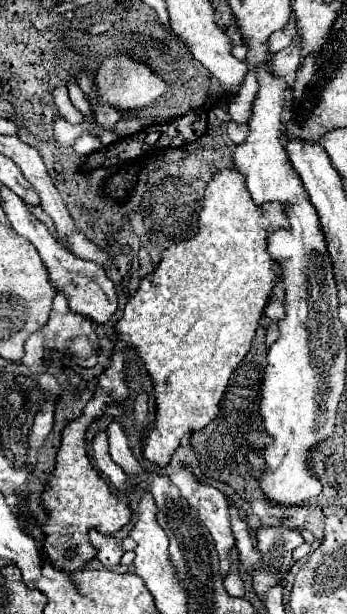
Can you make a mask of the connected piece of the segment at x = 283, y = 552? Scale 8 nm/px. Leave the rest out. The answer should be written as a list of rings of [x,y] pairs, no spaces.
[[[280,526],[260,528],[256,536],[258,536],[256,546],[262,554],[264,570],[254,574],[252,584],[254,584],[256,594],[260,594],[260,598],[264,598],[270,586],[284,582],[284,576],[292,566],[292,550],[296,546],[300,546],[304,540],[298,532],[286,530]]]

